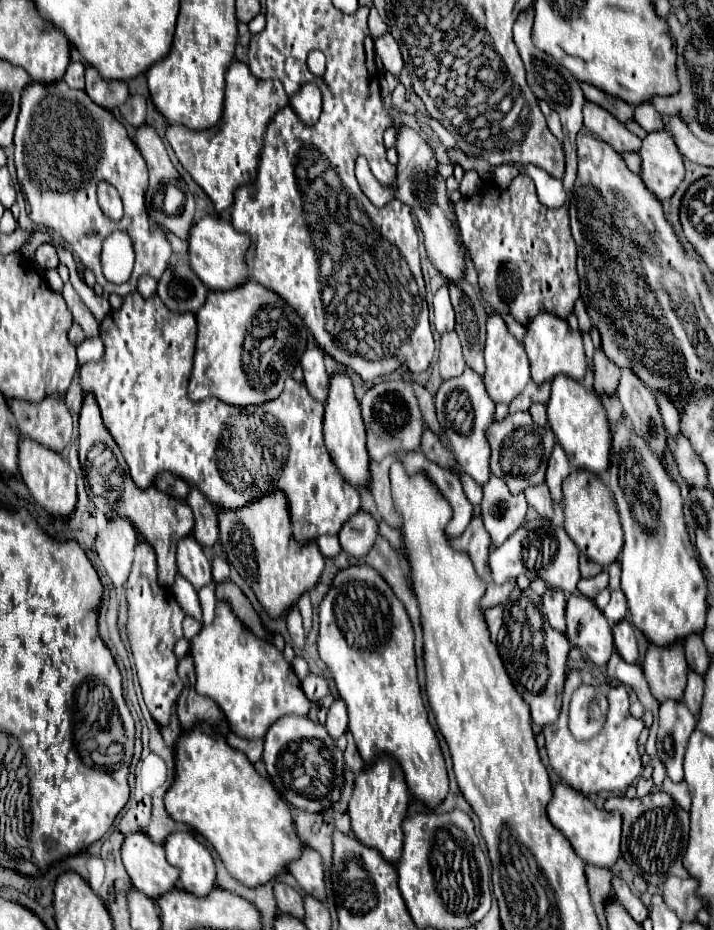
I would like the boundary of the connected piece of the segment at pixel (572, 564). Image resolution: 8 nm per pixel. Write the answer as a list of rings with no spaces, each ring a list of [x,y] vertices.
[[[554,527],[554,537],[558,537],[558,553],[554,553],[550,565],[538,575],[548,587],[562,589],[564,593],[574,593],[580,579],[578,571],[578,547],[568,537],[564,527]]]

